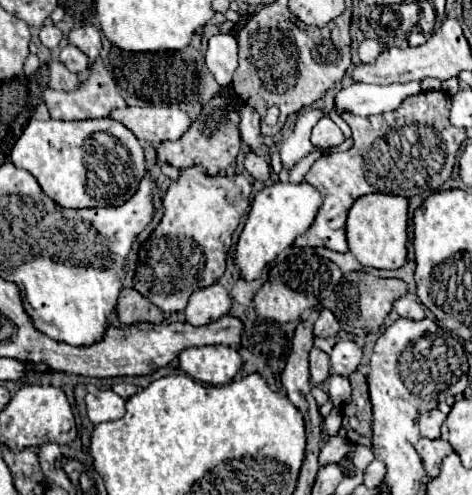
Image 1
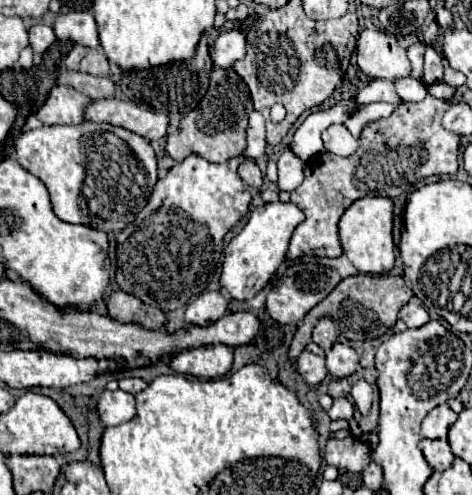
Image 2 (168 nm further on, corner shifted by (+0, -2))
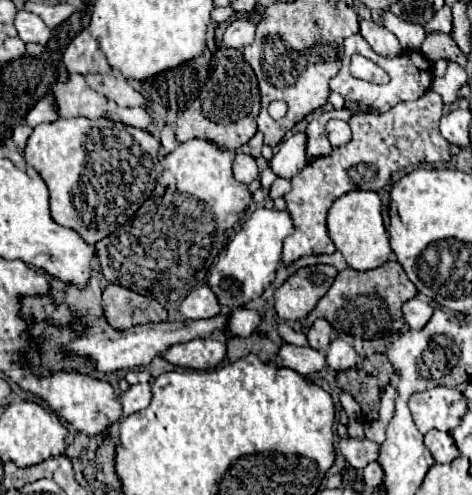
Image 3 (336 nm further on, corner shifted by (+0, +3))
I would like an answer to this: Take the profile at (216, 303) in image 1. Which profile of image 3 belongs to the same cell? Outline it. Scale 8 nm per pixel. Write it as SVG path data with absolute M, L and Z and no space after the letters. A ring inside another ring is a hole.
M203 285L199 289L193 289L185 297L179 311L185 319L207 319L207 317L217 317L221 313L221 305L211 287Z

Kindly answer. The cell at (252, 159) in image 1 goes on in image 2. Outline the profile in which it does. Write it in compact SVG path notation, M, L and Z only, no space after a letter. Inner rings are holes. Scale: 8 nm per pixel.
M245 158L245 162L239 164L239 176L247 186L255 186L259 188L263 184L263 174L257 168L257 164L251 158Z

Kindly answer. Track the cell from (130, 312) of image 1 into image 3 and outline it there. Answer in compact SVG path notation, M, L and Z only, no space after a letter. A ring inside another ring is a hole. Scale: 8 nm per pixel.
M109 285L103 291L103 311L105 319L115 329L167 321L167 311L155 299L143 297L119 285Z

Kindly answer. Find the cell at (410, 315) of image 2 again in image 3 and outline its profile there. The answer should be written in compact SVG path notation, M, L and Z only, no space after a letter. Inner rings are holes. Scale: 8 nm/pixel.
M417 297L403 303L403 317L411 329L423 329L433 315L433 307Z

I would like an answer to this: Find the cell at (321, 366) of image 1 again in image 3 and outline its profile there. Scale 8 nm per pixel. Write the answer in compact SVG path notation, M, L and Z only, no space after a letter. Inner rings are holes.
M285 343L279 349L279 353L275 357L275 363L279 367L293 369L303 377L309 377L309 375L319 373L325 367L325 355L319 353L313 347L297 347L297 345Z

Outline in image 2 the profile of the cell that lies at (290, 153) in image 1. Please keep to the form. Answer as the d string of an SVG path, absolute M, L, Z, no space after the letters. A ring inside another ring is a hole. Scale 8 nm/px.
M285 148L283 154L279 156L277 168L279 168L279 180L277 180L279 190L293 192L303 182L303 162L299 162L299 158L295 158L289 148Z

